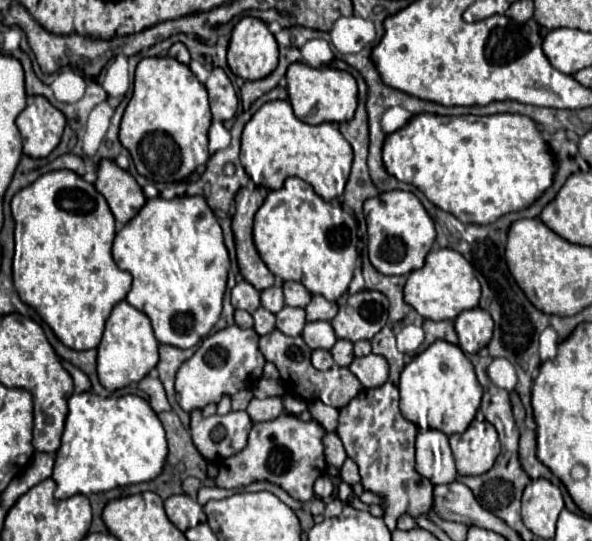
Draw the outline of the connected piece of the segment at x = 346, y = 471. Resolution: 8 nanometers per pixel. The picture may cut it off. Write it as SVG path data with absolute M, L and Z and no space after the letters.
M346 458L346 460L344 460L342 470L340 470L340 480L334 480L334 478L332 478L332 482L334 482L334 484L338 484L338 482L348 482L348 484L356 484L356 482L360 482L358 466L354 464L352 458Z

